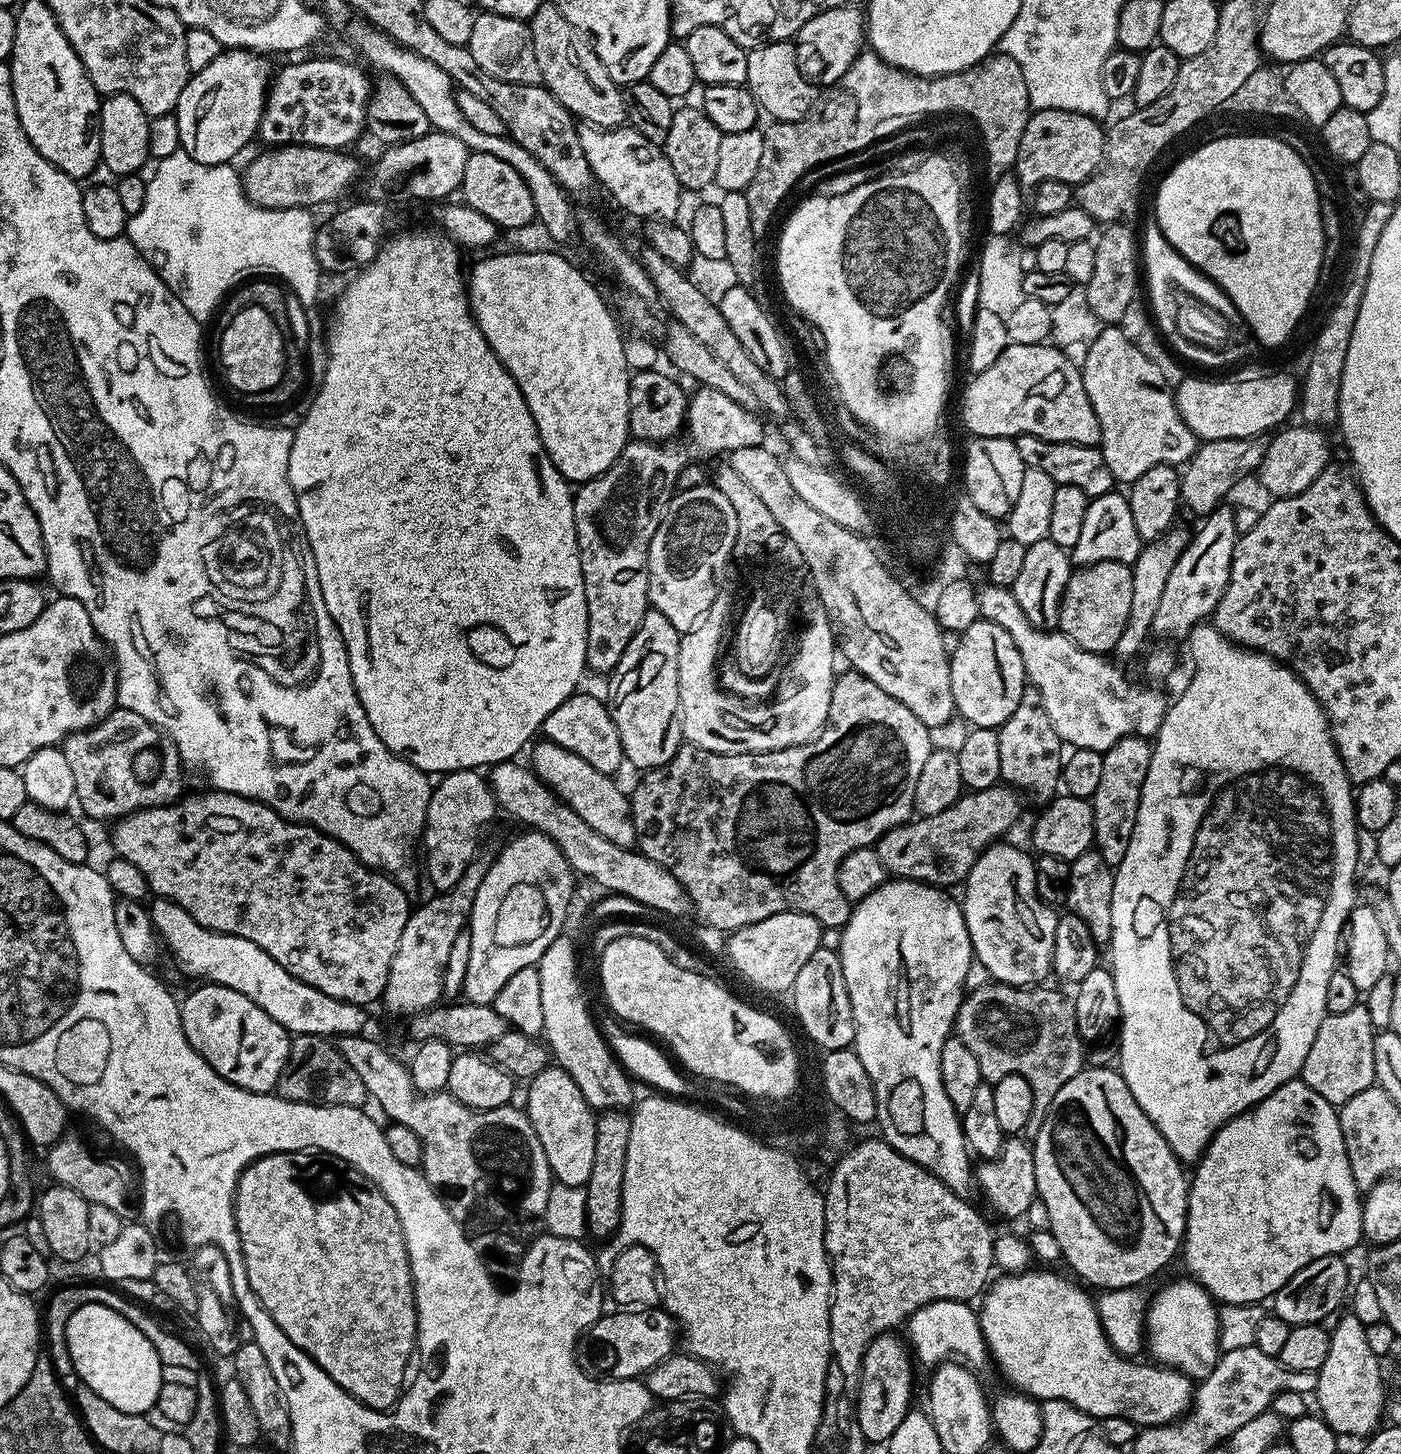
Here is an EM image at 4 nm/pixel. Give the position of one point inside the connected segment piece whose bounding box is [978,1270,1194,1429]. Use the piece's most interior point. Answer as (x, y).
(1043, 1332)

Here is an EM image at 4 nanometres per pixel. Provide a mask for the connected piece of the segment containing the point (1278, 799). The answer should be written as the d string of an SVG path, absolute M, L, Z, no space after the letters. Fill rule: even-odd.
M1197 626L1190 633L1192 640L1192 664L1196 669L1192 672L1192 681L1184 688L1184 693L1175 701L1169 703L1168 710L1164 714L1164 721L1160 731L1154 737L1154 747L1150 758L1150 770L1146 774L1146 782L1142 786L1142 798L1138 806L1138 818L1134 826L1134 834L1130 838L1130 850L1126 850L1126 858L1115 865L1114 868L1114 898L1112 899L1112 964L1110 971L1114 978L1114 986L1118 990L1118 1006L1120 1007L1120 1027L1118 1029L1118 1041L1120 1040L1120 1064L1118 1071L1124 1077L1130 1094L1134 1094L1134 1102L1142 1106L1142 1110L1150 1118L1154 1126L1166 1138L1170 1150L1174 1150L1176 1157L1185 1165L1195 1165L1196 1161L1204 1155L1204 1149L1211 1142L1212 1136L1225 1122L1233 1120L1238 1114L1261 1104L1267 1096L1274 1094L1278 1086L1282 1086L1288 1080L1297 1079L1303 1073L1306 1054L1310 1054L1310 1046L1314 1046L1314 1034L1318 1034L1318 1026L1322 1026L1326 1015L1326 986L1330 982L1330 974L1338 971L1338 934L1346 922L1346 918L1357 907L1356 900L1356 859L1358 858L1358 842L1356 833L1356 802L1354 799L1354 785L1349 780L1342 758L1336 749L1336 743L1332 741L1332 729L1328 726L1328 717L1324 715L1320 704L1314 698L1314 694L1301 682L1300 677L1291 668L1264 655L1259 650L1241 648L1227 640L1225 636L1214 626Z

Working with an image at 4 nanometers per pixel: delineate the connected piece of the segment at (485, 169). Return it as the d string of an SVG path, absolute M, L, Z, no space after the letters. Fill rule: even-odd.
M471 153L466 162L466 174L462 174L459 191L464 192L463 203L469 204L478 214L486 214L497 229L524 228L536 220L534 198L518 170L510 166L510 162L502 162L502 158L494 158L494 154Z

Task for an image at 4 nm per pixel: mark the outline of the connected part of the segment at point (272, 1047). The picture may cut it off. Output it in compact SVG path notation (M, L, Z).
M207 982L199 985L185 1000L179 1001L182 1030L190 1042L190 1046L218 1073L226 1082L251 1092L271 1093L275 1089L278 1078L288 1061L288 1045L290 1032L283 1028L280 1020L270 1018L262 1006L250 1002L246 994L238 994L238 990L230 990L221 984Z

